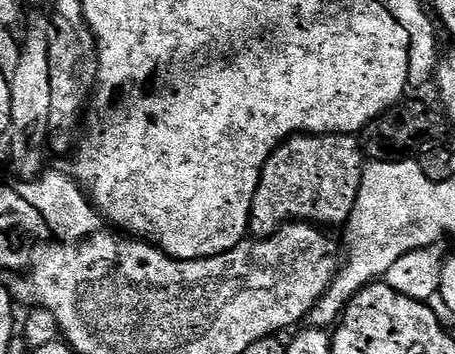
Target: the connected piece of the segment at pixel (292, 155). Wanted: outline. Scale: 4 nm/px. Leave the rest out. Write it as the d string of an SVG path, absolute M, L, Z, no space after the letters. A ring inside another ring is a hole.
M294 134L277 146L261 169L253 202L250 204L249 230L273 232L277 227L290 222L308 222L321 228L344 227L348 223L353 205L357 199L357 189L361 183L363 169L361 143L351 134Z

